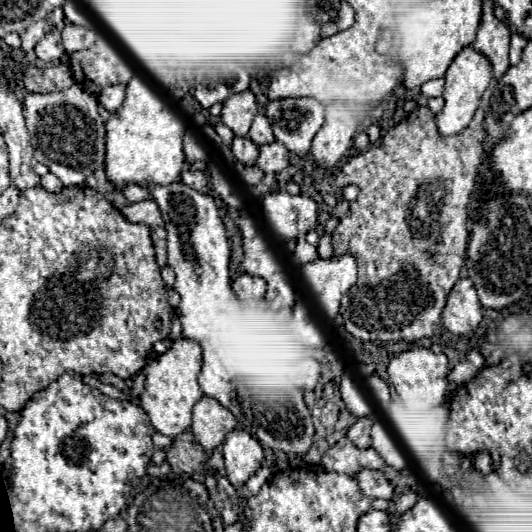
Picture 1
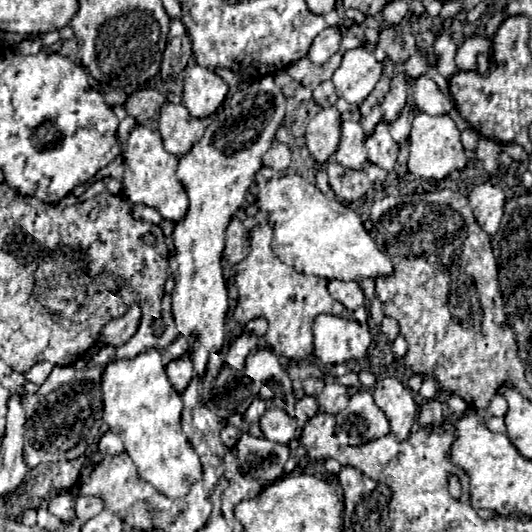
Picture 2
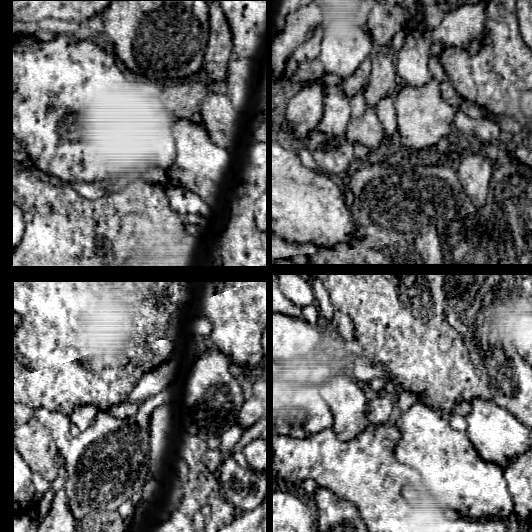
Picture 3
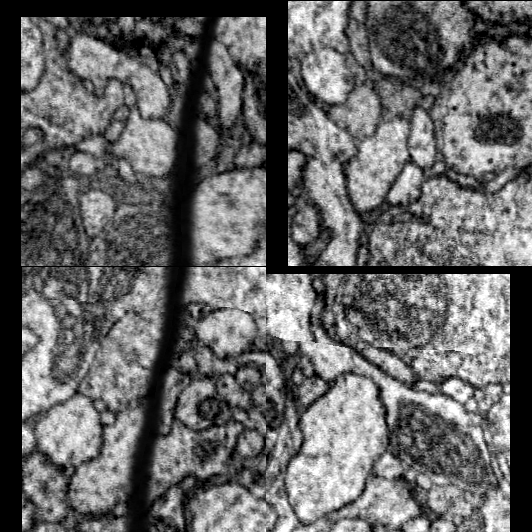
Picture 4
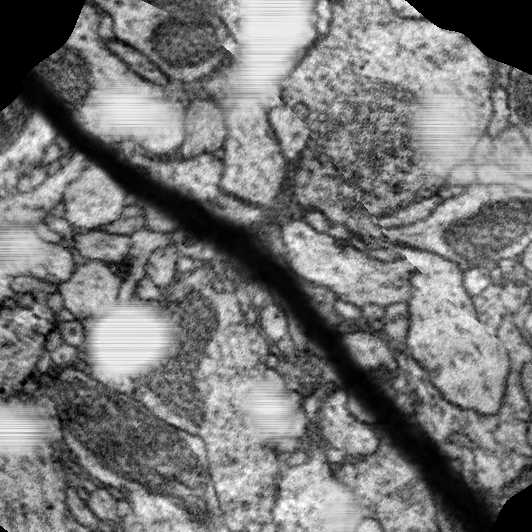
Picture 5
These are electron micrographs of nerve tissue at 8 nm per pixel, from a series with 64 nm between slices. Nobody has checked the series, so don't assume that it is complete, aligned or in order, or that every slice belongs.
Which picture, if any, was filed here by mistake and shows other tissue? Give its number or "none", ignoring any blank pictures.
none

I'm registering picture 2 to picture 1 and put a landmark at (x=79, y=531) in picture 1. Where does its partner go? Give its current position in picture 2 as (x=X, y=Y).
(x=35, y=53)

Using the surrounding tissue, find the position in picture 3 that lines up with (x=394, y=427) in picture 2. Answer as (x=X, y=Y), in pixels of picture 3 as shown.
(x=340, y=422)

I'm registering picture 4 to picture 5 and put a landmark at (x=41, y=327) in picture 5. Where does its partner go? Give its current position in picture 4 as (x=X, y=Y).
(x=89, y=126)

